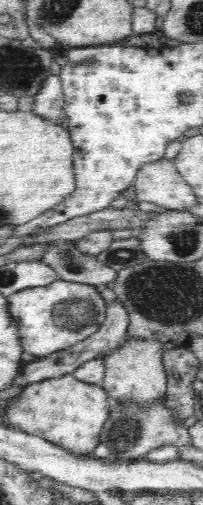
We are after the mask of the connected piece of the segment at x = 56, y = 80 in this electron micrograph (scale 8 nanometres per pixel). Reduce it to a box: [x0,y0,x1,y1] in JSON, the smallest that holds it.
[34,74,66,124]

